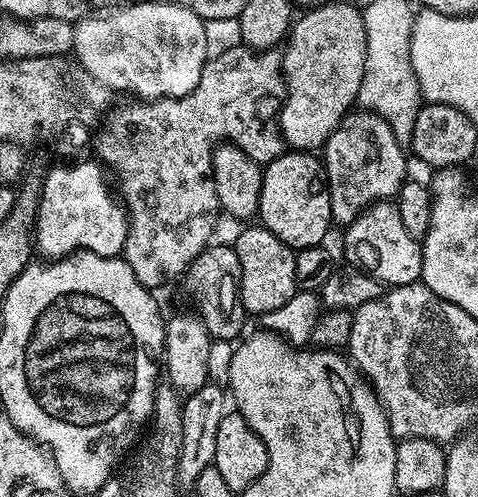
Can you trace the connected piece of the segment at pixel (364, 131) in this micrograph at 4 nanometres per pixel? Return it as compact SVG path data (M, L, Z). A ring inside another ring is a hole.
M362 108L346 114L321 148L332 223L336 227L346 228L367 207L394 199L409 178L406 157L408 155L405 153L404 143L399 142L394 128L381 115Z

